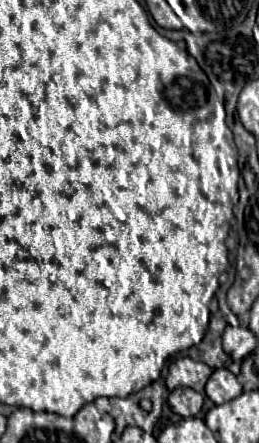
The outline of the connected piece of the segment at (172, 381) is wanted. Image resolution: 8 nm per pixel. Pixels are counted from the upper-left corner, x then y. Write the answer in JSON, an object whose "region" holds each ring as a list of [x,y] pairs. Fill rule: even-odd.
{"region":[[[178,357],[169,364],[165,384],[169,391],[179,387],[190,387],[204,395],[204,385],[206,385],[210,373],[212,373],[212,369],[206,363],[192,361],[190,357]]]}

